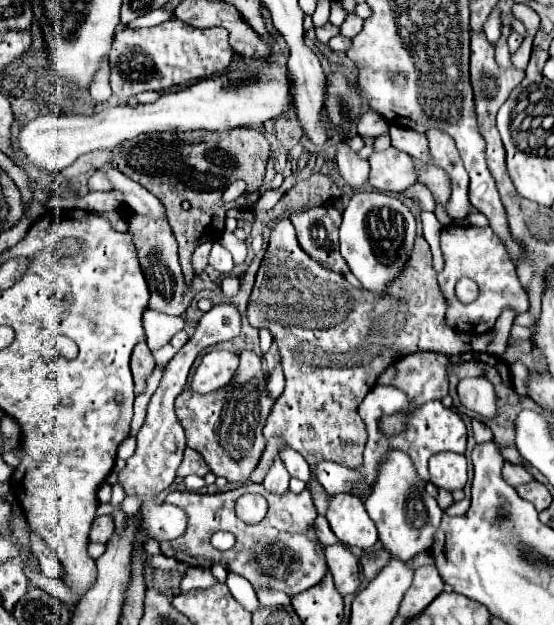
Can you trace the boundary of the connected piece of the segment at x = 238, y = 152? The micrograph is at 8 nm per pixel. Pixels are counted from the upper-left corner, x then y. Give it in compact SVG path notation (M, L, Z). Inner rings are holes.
M237 128L227 132L161 132L127 140L115 146L111 152L113 168L145 186L165 204L169 226L173 228L173 234L179 242L179 262L189 282L189 278L193 278L195 274L191 266L195 248L205 240L217 242L225 228L225 212L229 210L229 206L237 206L235 202L223 202L223 190L233 180L245 180L247 192L255 192L263 184L265 166L269 160L269 142L261 132L251 128ZM183 200L191 202L189 212L181 208Z

